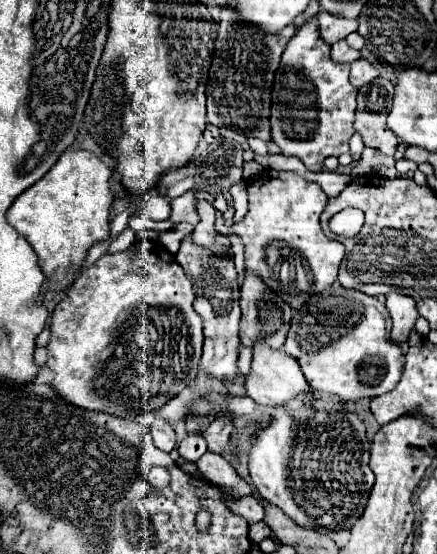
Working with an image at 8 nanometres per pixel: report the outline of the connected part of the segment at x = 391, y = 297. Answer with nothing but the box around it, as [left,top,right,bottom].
[386,291,418,345]

